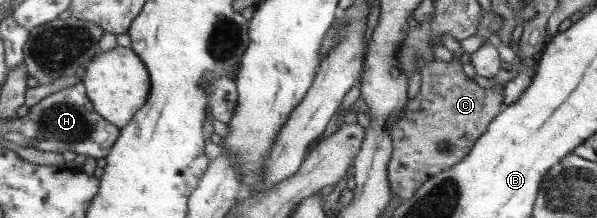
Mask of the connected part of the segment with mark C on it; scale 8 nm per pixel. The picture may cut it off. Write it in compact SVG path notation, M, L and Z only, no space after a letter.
M439 59L423 63L421 91L408 101L406 115L397 119L388 132L393 147L388 165L391 199L408 200L428 179L468 157L477 139L486 133L494 117L500 115L503 85L483 89L467 77L462 66L458 59L451 63Z

